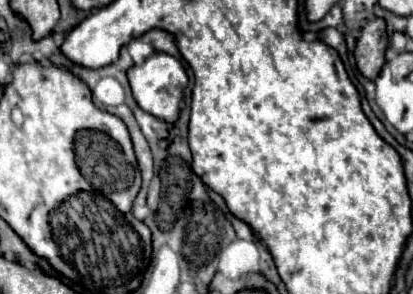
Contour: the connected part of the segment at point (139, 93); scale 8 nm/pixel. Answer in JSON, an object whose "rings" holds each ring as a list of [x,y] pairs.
{"rings":[[[155,52],[143,64],[129,68],[127,76],[129,76],[131,90],[133,90],[133,98],[137,100],[137,104],[145,112],[149,112],[149,114],[153,114],[153,116],[157,116],[165,122],[175,122],[177,120],[179,100],[183,96],[183,88],[189,82],[187,72],[185,72],[185,68],[181,66],[179,60],[175,60],[173,56],[169,56],[165,52]]]}

